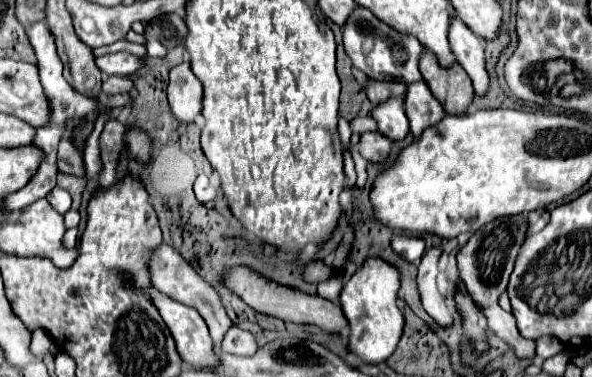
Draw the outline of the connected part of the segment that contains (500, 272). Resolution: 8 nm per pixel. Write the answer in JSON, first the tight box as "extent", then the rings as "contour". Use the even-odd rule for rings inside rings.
{"extent":[457,213,535,359],"contour":[[[519,213],[519,215],[511,215],[511,217],[497,217],[495,221],[489,221],[483,227],[479,227],[469,237],[465,247],[461,247],[461,251],[457,253],[457,265],[459,265],[459,273],[461,273],[461,281],[463,281],[465,289],[471,291],[471,297],[475,299],[475,303],[481,303],[481,309],[485,309],[487,323],[495,331],[495,335],[499,339],[503,339],[515,351],[515,355],[521,359],[535,357],[535,341],[519,335],[515,317],[511,313],[505,313],[499,307],[499,295],[505,293],[505,289],[507,289],[507,281],[513,271],[517,251],[523,245],[523,241],[527,239],[527,229],[529,229],[527,213]]]}

